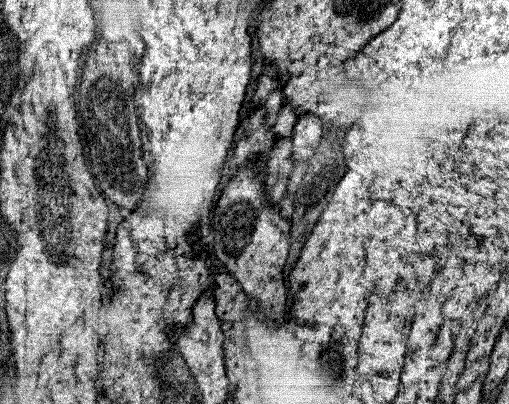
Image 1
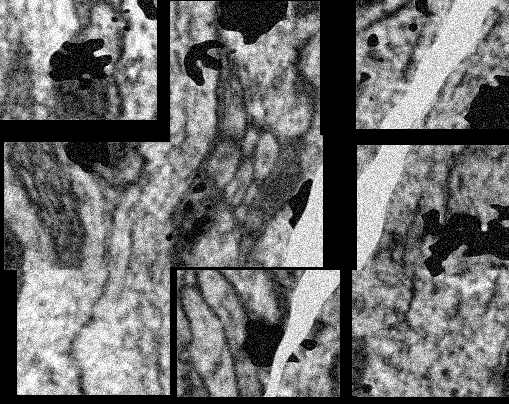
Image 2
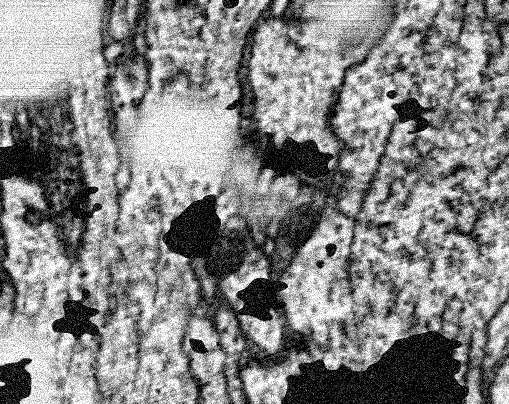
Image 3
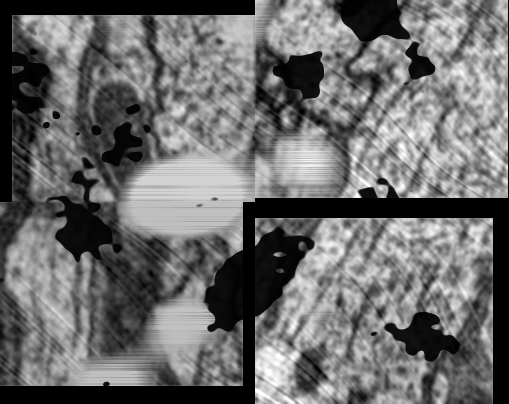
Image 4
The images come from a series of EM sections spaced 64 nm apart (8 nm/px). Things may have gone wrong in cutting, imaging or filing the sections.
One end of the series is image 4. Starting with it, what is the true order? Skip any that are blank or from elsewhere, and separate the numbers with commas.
4, 1, 2, 3

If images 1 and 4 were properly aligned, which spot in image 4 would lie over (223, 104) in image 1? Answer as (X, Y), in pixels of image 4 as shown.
(238, 123)

